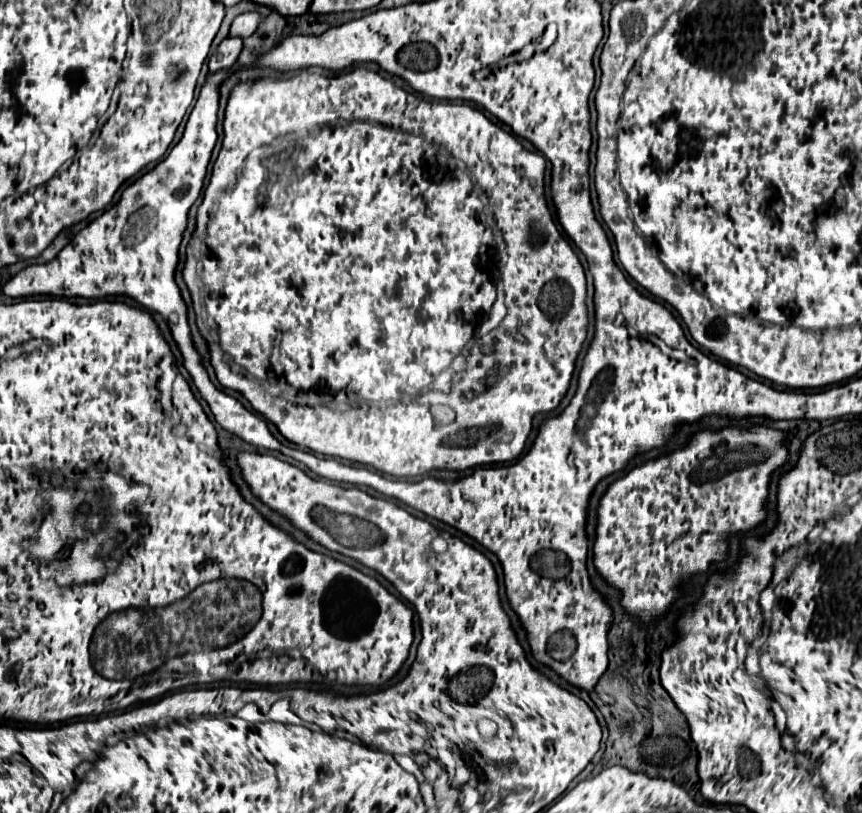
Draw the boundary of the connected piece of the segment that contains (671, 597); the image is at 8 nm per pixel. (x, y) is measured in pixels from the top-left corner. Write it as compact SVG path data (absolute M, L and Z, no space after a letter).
M727 427L715 433L703 431L691 437L685 449L647 461L609 485L599 503L593 555L599 573L613 587L623 591L621 603L627 613L639 617L643 623L663 615L677 597L677 581L681 577L687 579L697 571L705 571L709 563L725 559L725 537L737 531L747 531L765 519L763 503L767 499L769 475L789 459L783 439L785 433L767 427Z

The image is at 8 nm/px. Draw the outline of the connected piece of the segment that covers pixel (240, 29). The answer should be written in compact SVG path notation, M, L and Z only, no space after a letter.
M255 11L253 13L241 13L241 15L235 17L229 35L231 37L243 37L245 39L245 37L249 37L249 35L255 33L259 21L261 21L261 15L255 13Z

